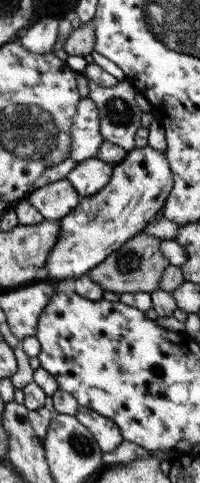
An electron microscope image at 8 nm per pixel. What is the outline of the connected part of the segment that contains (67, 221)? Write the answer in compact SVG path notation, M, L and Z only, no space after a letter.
M149 145L134 148L117 164L110 183L100 192L83 197L70 214L60 220L59 237L50 251L45 267L48 281L76 280L134 239L152 220L159 217L173 185L169 160L165 153Z

